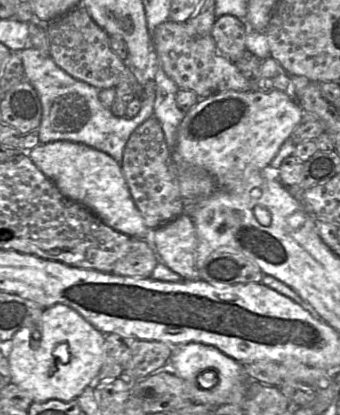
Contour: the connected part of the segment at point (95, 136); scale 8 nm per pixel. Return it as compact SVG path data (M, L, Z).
M151 39L151 51L150 51L149 56L148 56L147 70L146 71L139 71L137 69L131 68L132 73L137 78L138 82L143 86L141 109L140 109L139 113L133 118L126 118L126 117L119 118L119 117L114 116L112 114L112 112L110 111L110 109L105 107L102 104L102 102L100 101L99 89L97 89L97 88L95 88L95 87L93 87L93 86L91 86L91 85L89 85L83 81L80 81L80 80L77 80L77 79L71 77L65 71L63 71L60 67L58 67L50 56L46 57L46 56L41 55L41 53L37 49L35 49L33 47L26 47L25 49L23 49L19 52L19 57L21 58L22 65L24 68L25 80L27 80L33 86L33 88L36 90L38 97L40 99L40 102L42 104L41 122L40 122L39 128L37 130L38 135L39 135L39 142L41 144L46 144L46 143L50 143L50 142L54 142L54 141L71 141L74 143L84 144L84 145L89 146L93 149L96 149L98 151L101 151L101 152L108 154L110 157L112 157L116 162L118 162L120 164L122 161L122 156L123 156L125 145L126 145L129 137L133 133L133 131L135 131L135 129L138 126L140 126L143 122L148 120L154 114L154 102L155 102L155 98L156 98L156 85L155 85L154 77L155 77L155 73L158 69L158 66L160 66L160 63L159 63L159 58L157 56L157 53L154 49L154 46L152 45L152 39Z

